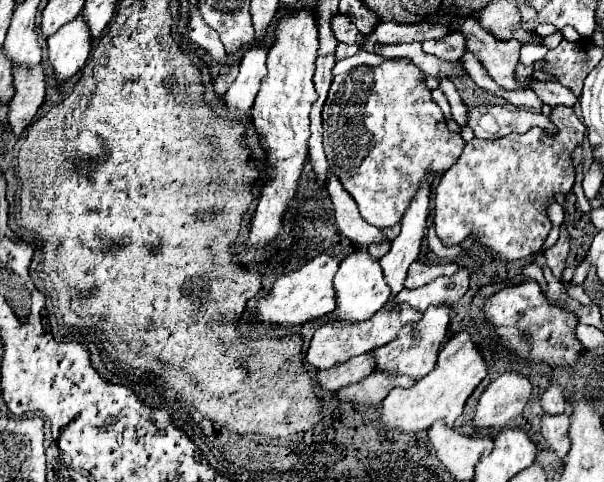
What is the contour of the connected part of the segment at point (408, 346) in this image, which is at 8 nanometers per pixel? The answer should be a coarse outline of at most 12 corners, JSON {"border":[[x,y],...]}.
{"border":[[449,304],[427,308],[393,342],[375,368],[427,376],[449,326]]}

